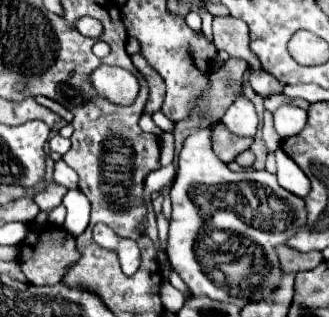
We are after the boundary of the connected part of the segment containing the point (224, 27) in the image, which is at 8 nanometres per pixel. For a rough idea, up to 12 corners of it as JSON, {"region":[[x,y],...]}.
{"region":[[216,16],[212,30],[218,50],[244,58],[256,72],[260,58],[248,46],[248,26]]}

